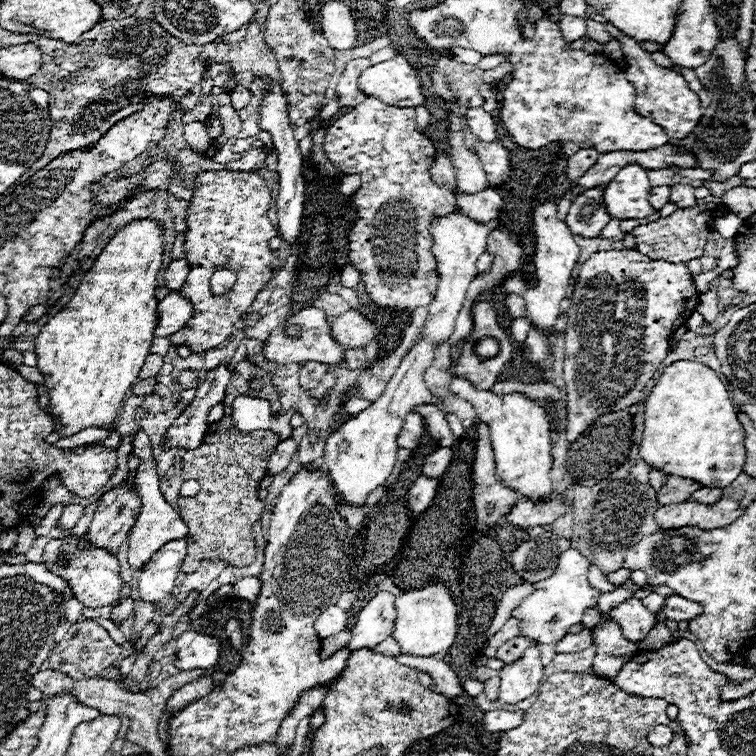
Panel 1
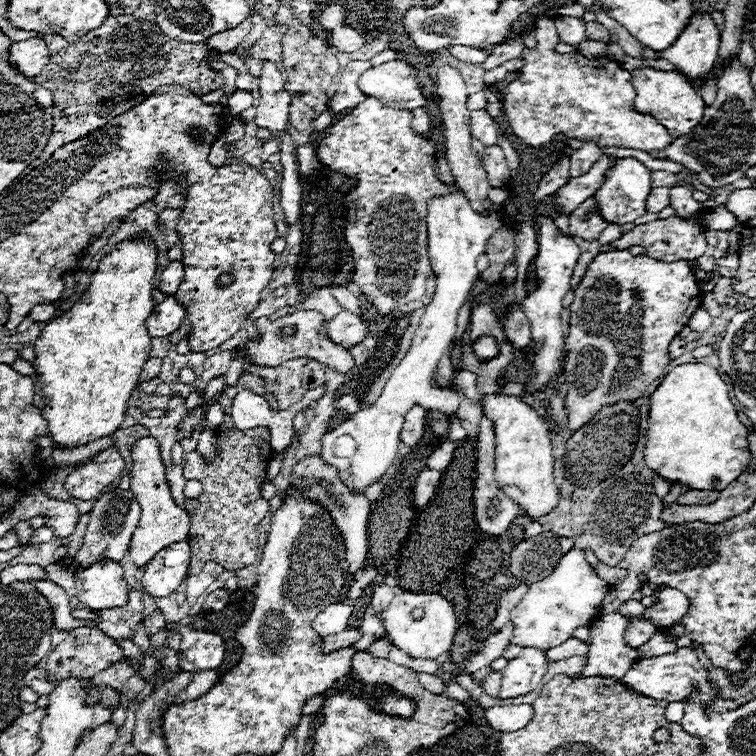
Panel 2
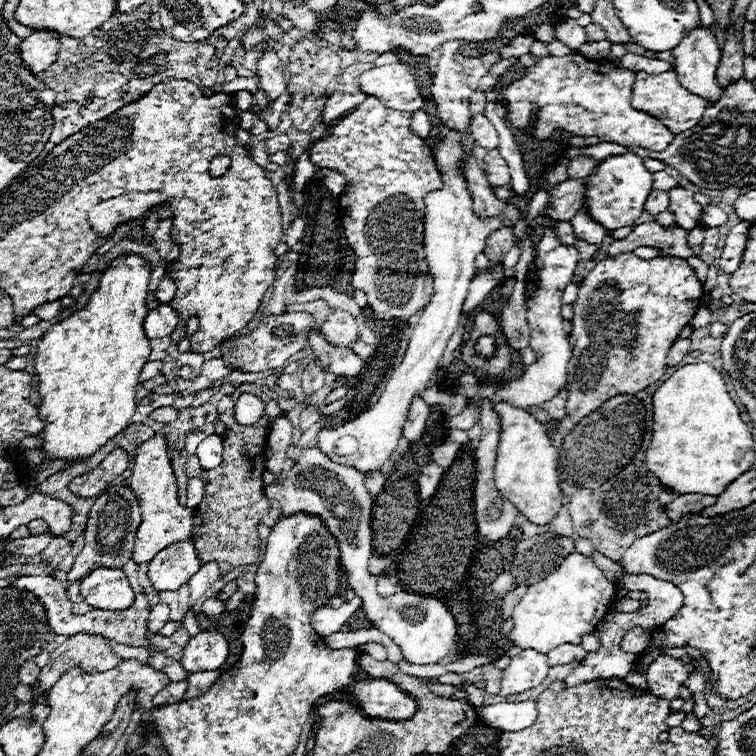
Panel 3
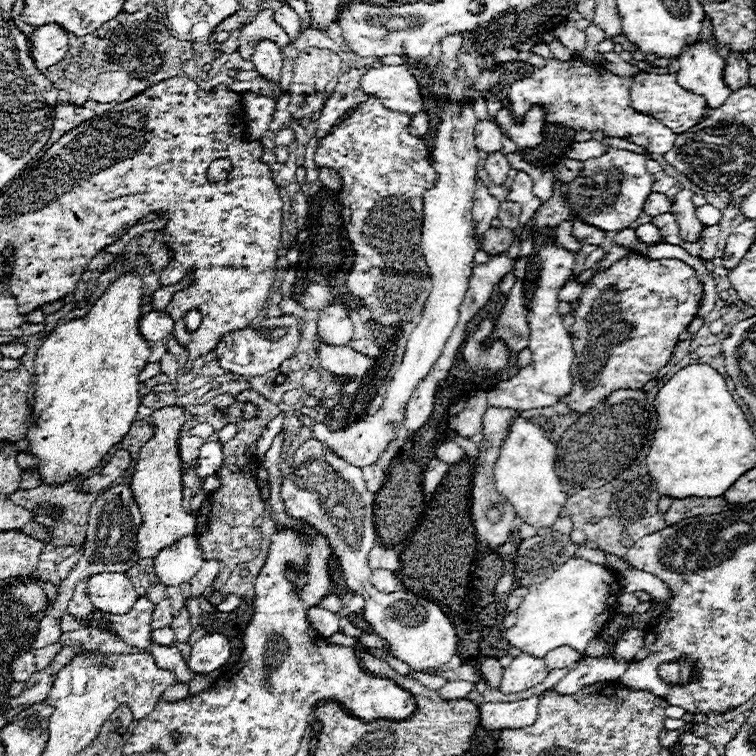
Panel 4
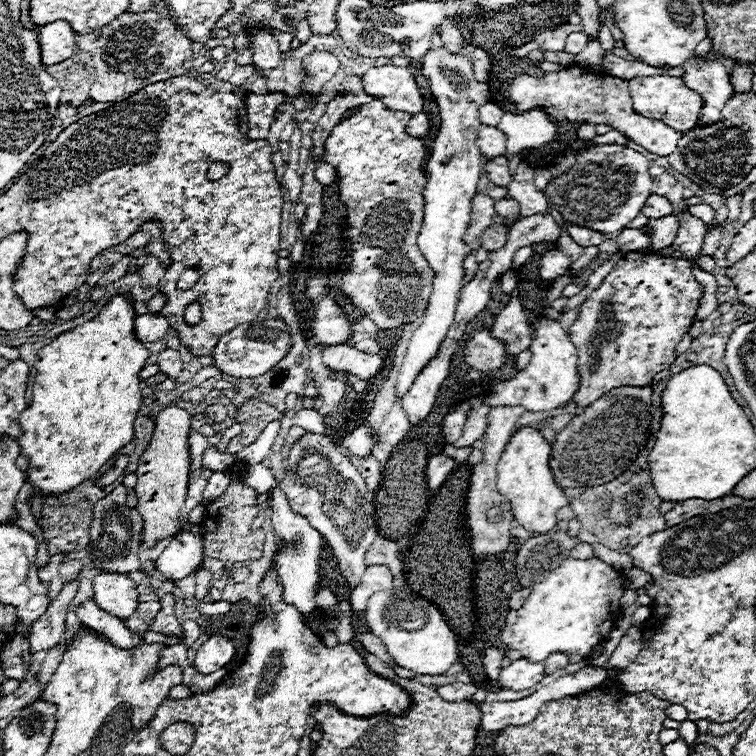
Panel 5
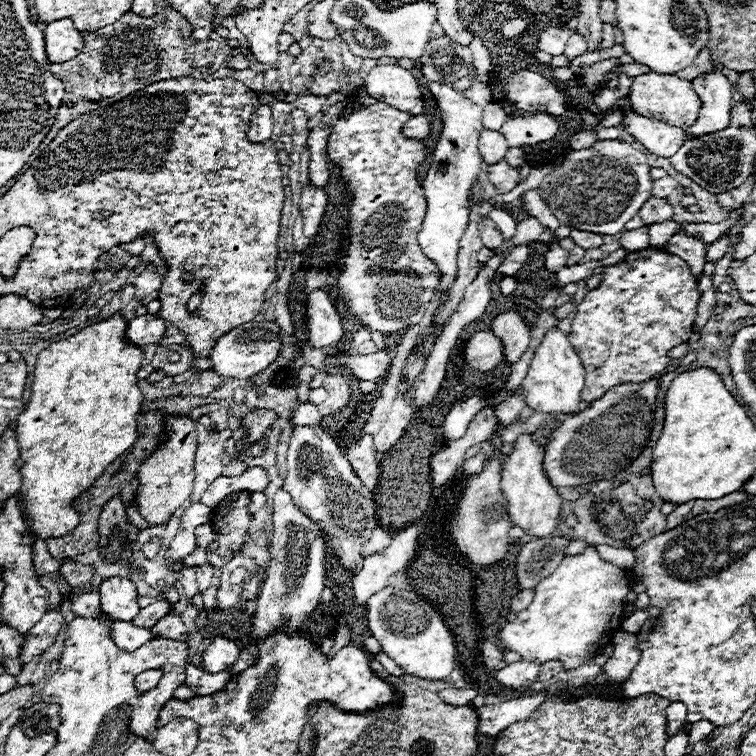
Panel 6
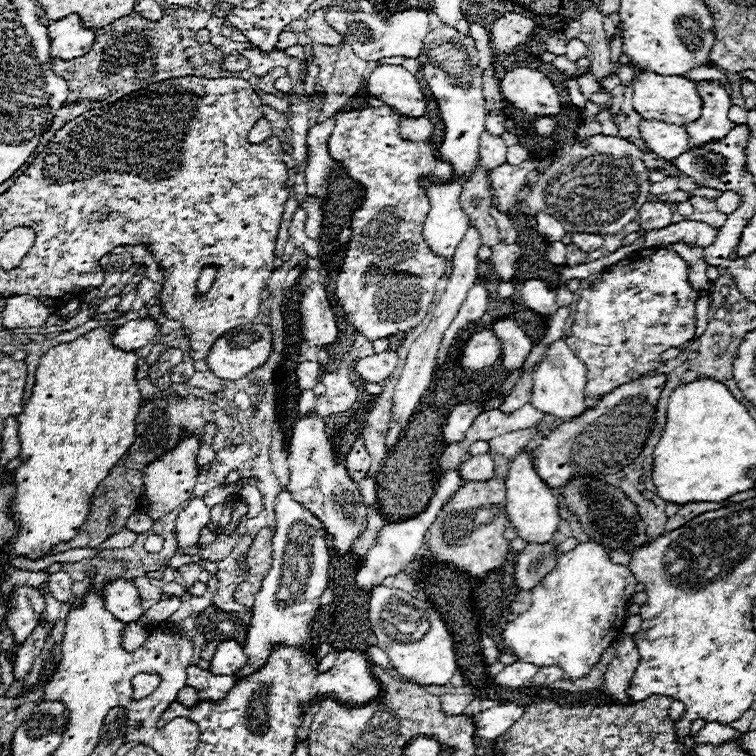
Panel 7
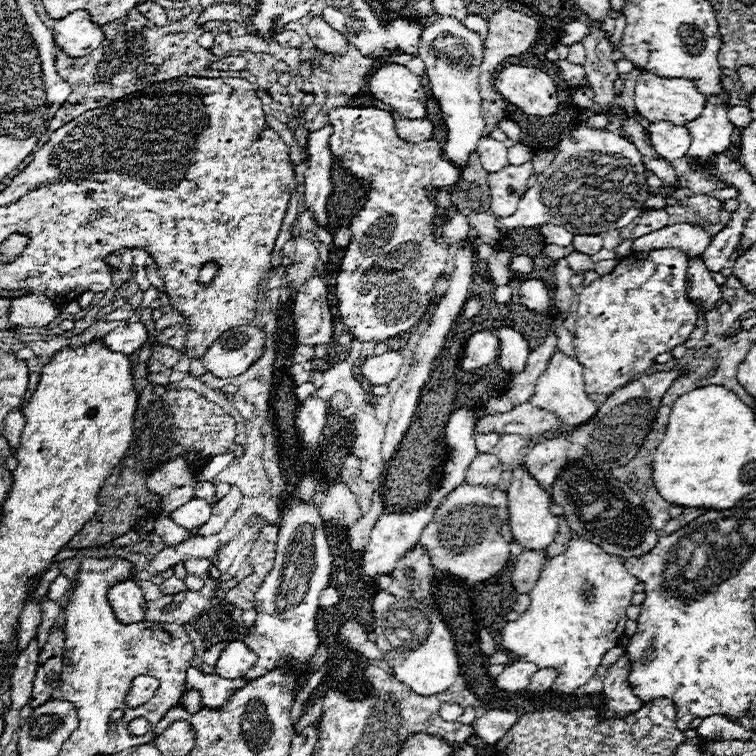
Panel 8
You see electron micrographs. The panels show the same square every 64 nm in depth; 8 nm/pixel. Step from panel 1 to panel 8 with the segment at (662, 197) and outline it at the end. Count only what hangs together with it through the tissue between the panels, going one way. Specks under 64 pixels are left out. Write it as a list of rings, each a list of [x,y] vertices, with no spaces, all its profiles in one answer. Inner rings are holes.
[[[644,208],[642,214],[640,214],[640,222],[632,232],[632,238],[640,238],[644,234],[650,234],[654,230],[660,230],[660,228],[668,226],[668,218],[670,218],[670,214],[666,212],[666,208],[658,208],[658,210]]]

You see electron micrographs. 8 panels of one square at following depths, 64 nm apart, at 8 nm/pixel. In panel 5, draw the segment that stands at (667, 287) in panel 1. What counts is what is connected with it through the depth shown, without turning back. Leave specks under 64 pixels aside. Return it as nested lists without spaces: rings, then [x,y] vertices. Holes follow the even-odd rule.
[[[628,252],[614,266],[614,270],[602,280],[602,284],[584,300],[578,310],[576,322],[570,326],[570,338],[578,350],[578,374],[580,388],[572,402],[578,408],[588,408],[600,396],[618,386],[646,386],[654,374],[670,368],[676,360],[676,344],[690,330],[698,302],[702,298],[702,286],[696,282],[692,266],[680,258],[664,258],[656,254]]]

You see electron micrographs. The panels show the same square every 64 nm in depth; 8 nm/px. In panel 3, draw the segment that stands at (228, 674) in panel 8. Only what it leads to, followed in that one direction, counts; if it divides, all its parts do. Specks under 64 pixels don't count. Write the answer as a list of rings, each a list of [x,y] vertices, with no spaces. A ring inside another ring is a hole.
[[[200,632],[188,640],[180,664],[188,672],[218,670],[228,658],[228,642],[220,632]]]

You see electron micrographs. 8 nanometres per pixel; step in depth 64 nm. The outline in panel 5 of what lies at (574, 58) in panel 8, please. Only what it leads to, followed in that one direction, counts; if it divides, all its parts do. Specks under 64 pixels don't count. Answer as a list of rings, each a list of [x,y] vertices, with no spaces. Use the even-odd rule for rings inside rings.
[[[570,32],[568,38],[566,38],[564,50],[570,52],[570,54],[578,54],[578,52],[582,52],[586,48],[586,44],[588,44],[586,34],[582,34],[582,32]]]

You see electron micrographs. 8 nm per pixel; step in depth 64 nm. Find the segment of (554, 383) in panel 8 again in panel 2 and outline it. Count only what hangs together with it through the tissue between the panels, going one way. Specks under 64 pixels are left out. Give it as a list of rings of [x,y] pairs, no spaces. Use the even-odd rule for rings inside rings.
[[[540,214],[538,218],[538,254],[534,258],[536,276],[540,280],[538,288],[530,292],[524,298],[524,314],[530,320],[532,326],[532,338],[538,344],[538,354],[534,360],[534,376],[528,382],[530,388],[548,386],[556,380],[556,374],[560,372],[558,358],[564,352],[564,332],[560,324],[560,312],[562,312],[562,298],[570,290],[570,278],[572,270],[576,266],[576,260],[580,256],[580,248],[574,244],[572,236],[566,236],[560,232],[560,228],[554,224],[554,218],[548,214]]]

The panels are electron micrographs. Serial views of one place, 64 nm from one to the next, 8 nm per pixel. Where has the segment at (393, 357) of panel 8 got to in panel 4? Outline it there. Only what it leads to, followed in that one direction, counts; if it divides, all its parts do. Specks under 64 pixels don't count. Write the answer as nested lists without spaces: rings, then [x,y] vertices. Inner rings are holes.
[[[320,342],[318,356],[322,362],[322,368],[336,374],[336,376],[364,376],[374,360],[352,350],[350,346],[330,346]]]

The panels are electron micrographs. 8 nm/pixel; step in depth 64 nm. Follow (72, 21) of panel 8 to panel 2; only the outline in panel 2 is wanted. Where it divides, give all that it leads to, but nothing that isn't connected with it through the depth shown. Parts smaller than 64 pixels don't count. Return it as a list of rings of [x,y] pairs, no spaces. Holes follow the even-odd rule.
[[[40,38],[16,42],[10,46],[8,54],[10,54],[10,64],[14,64],[16,70],[26,78],[34,78],[36,74],[40,74],[42,66],[48,64],[48,56],[50,56],[44,40]]]

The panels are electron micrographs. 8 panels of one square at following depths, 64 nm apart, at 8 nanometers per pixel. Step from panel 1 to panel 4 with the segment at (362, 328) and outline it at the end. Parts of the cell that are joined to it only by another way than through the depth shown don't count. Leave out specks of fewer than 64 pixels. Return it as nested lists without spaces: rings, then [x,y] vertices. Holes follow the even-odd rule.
[[[340,304],[326,306],[318,322],[318,340],[326,344],[348,344],[354,334],[354,324]]]

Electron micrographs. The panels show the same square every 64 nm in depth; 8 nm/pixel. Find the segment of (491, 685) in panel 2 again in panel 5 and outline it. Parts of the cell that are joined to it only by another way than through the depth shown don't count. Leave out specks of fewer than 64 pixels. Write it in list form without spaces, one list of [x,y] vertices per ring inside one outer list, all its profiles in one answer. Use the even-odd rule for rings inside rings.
[[[488,648],[484,652],[484,658],[482,658],[482,666],[484,666],[484,674],[490,678],[490,680],[498,680],[500,676],[500,670],[502,670],[502,654],[496,650],[496,648]]]

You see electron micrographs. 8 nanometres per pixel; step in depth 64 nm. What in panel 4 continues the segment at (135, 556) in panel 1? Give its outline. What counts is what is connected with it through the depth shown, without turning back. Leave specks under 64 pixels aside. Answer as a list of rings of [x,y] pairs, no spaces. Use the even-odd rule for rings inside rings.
[[[164,406],[156,410],[150,418],[156,430],[138,454],[130,484],[142,512],[142,526],[136,534],[136,556],[140,560],[154,558],[160,550],[168,548],[184,536],[192,536],[196,530],[194,516],[182,508],[182,472],[176,440],[180,426],[184,424],[184,410],[180,406]]]

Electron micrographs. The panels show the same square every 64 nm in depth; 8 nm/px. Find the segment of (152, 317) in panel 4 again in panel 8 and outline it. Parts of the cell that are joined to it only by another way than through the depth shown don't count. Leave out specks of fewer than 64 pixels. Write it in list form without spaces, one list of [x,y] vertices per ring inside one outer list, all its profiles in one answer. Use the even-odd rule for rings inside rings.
[[[132,322],[126,326],[118,326],[104,336],[104,342],[114,352],[132,354],[138,348],[144,348],[148,342],[148,330],[144,322]]]

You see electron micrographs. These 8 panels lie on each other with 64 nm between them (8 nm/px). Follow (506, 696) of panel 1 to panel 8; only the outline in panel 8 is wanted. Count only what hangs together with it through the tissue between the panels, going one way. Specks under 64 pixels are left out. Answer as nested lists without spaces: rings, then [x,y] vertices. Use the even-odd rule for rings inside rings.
[[[514,662],[508,664],[502,674],[496,676],[496,686],[506,692],[524,690],[530,684],[530,678],[538,672],[538,666],[532,662]]]

